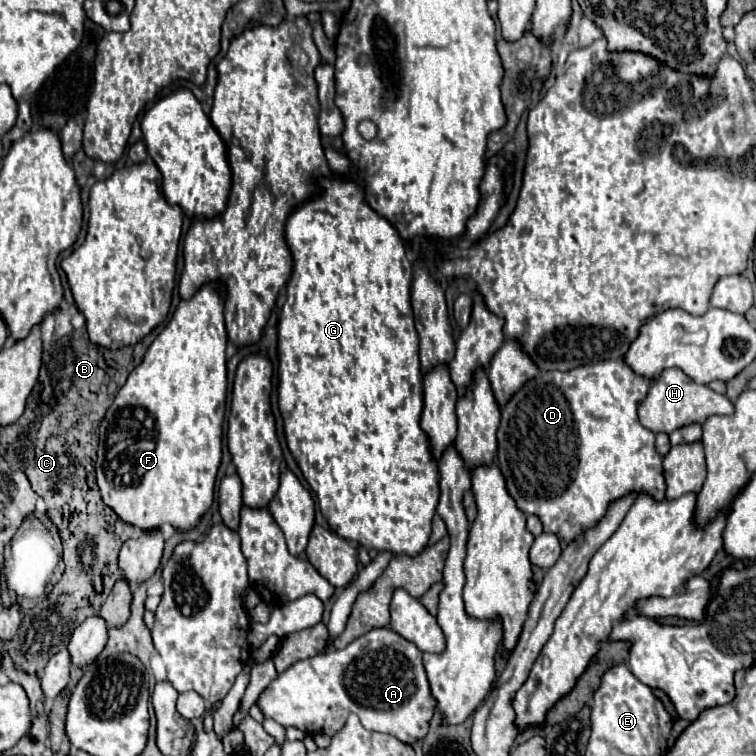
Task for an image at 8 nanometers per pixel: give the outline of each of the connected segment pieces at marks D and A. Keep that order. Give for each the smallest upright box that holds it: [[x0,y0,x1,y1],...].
[[497,358,665,542],[257,628,437,744]]

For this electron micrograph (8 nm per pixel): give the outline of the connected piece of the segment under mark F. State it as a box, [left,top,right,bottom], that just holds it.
[95,282,227,530]

